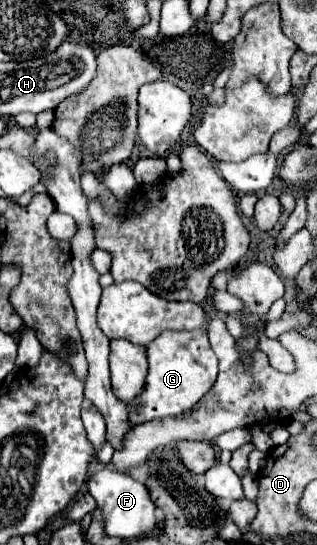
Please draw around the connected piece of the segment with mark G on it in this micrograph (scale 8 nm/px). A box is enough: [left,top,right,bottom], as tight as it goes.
[128,331,218,427]

